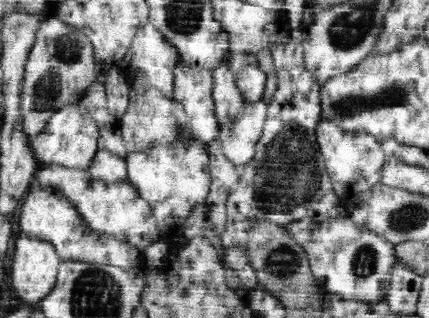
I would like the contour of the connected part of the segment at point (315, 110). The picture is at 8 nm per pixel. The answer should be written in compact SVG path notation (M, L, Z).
M290 29L289 35L272 48L272 59L275 61L277 74L277 90L269 104L261 138L255 145L253 158L241 168L240 180L229 194L227 200L227 230L221 237L223 249L241 249L248 256L250 232L262 222L272 222L285 226L295 220L310 218L321 223L333 219L335 206L339 197L333 190L326 164L317 144L317 124L321 121L320 89L315 78L304 70L305 36L302 29Z

